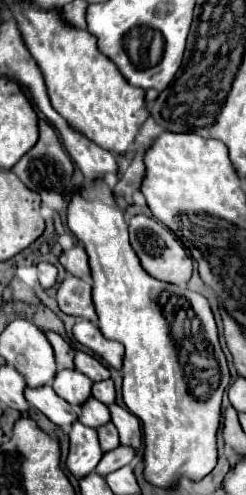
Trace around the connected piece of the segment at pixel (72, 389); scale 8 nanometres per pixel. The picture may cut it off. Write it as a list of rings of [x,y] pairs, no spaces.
[[[62,369],[58,371],[54,383],[52,383],[52,389],[62,397],[66,399],[70,405],[74,407],[80,407],[92,393],[92,381],[82,375],[80,371],[76,369]]]

